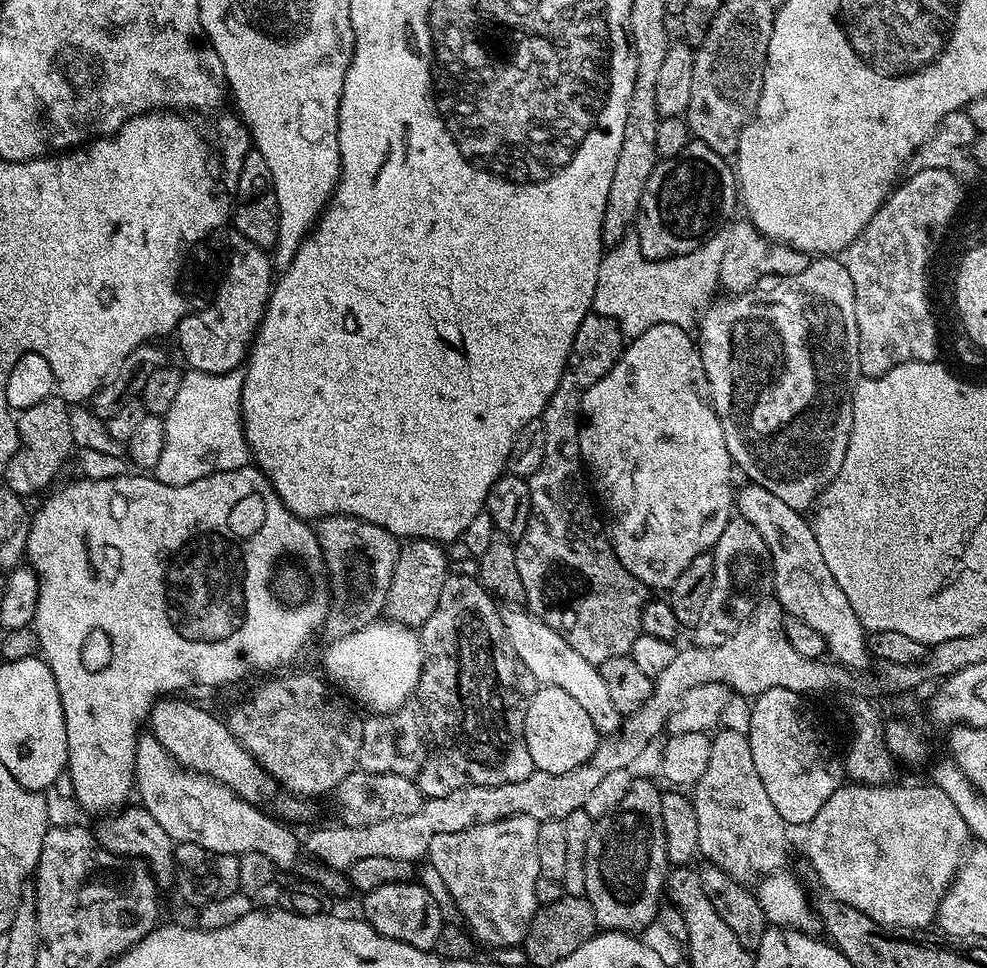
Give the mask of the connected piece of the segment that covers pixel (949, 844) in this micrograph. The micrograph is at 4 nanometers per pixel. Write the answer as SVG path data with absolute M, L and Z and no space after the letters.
M844 782L830 798L826 798L826 803L822 805L822 810L814 814L812 821L806 825L808 837L805 838L804 844L808 847L808 860L812 863L812 868L816 871L818 879L824 883L823 891L831 896L834 900L841 900L854 910L862 910L874 922L884 925L885 928L893 930L904 930L900 928L924 928L927 924L931 925L936 919L936 911L940 905L940 900L944 897L944 892L952 882L956 874L956 868L960 865L960 857L966 851L966 845L970 840L970 833L962 814L954 807L954 802L942 794L935 784L925 782L925 784L900 784L893 782L891 784L857 784L855 782Z

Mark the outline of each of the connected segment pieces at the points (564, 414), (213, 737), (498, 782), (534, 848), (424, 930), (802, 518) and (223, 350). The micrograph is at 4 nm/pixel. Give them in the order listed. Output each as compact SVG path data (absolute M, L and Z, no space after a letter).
M589 314L578 326L578 334L574 334L574 342L570 346L562 378L554 394L550 394L550 402L546 402L539 419L546 430L546 455L542 458L542 466L538 466L533 476L527 477L530 490L530 518L526 522L522 538L514 544L527 611L546 622L550 630L562 634L562 638L566 638L566 642L570 642L570 646L574 646L574 650L578 650L578 654L586 658L586 662L597 666L606 662L606 658L618 658L631 653L634 642L642 635L640 619L646 603L644 585L635 580L618 562L618 558L612 552L609 533L605 525L604 528L600 525L600 520L596 517L596 508L584 489L586 476L582 471L578 439L582 419L580 404L584 401L586 390L590 390L594 382L601 380L616 365L625 347L626 337L615 320Z
M161 698L153 704L146 721L147 727L152 727L149 728L150 735L158 738L158 742L162 742L164 749L183 768L222 782L230 790L234 790L234 794L249 800L251 804L263 805L263 800L274 789L274 781L261 764L240 745L238 738L234 738L227 723L188 700L172 699L176 698Z
M449 575L447 582L442 586L442 594L438 594L438 606L434 606L434 614L419 629L419 638L421 642L421 654L424 661L421 664L421 674L418 678L415 692L396 712L388 715L369 715L364 720L364 729L362 730L362 746L358 750L356 759L359 771L369 772L370 774L402 774L402 778L410 778L414 786L425 798L434 796L445 796L459 788L466 786L502 786L506 782L522 782L522 778L530 778L534 770L530 750L526 750L526 738L524 737L524 723L526 722L526 710L528 703L538 687L534 674L522 666L522 658L514 654L510 642L504 633L504 619L501 609L492 593L487 592L480 585L479 579L472 576Z
M511 816L498 822L486 822L454 834L438 834L430 842L427 859L432 860L432 868L438 879L444 883L450 899L456 903L458 911L464 915L471 937L477 945L488 948L512 948L523 945L526 930L534 918L536 909L536 891L534 882L538 882L538 826L539 820L529 816Z
M415 882L378 886L374 890L363 893L363 919L380 936L394 938L398 942L406 942L406 946L414 946L423 952L433 951L438 942L438 934L444 928L446 917L440 913L440 904L432 897L428 888Z
M751 482L735 493L734 508L739 519L750 522L754 530L764 539L770 557L770 584L776 587L775 603L791 619L806 622L810 630L818 630L820 637L828 647L827 655L843 668L864 670L870 661L868 638L858 614L854 614L854 606L850 606L850 598L842 594L842 586L830 574L830 566L826 566L826 558L822 558L822 549L818 546L818 538L814 538L814 530L806 519L805 513L794 510L782 502L782 498L774 498L770 490Z
M244 242L241 245L226 263L226 278L223 279L221 295L216 304L207 313L183 316L176 323L176 344L188 363L187 367L193 372L226 374L237 371L247 361L252 342L256 339L256 330L268 304L268 295L272 293L274 264L269 253L257 244Z

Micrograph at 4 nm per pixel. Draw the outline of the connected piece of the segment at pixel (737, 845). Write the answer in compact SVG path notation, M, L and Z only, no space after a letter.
M723 728L711 737L710 762L706 762L706 774L702 774L700 781L694 785L699 855L705 856L703 859L707 863L716 864L727 876L733 876L741 882L755 881L777 871L783 865L780 863L788 852L789 829L782 814L774 810L774 802L770 802L770 794L766 794L766 786L762 786L762 778L758 778L758 769L754 767L754 754L750 754L747 735L743 731Z

